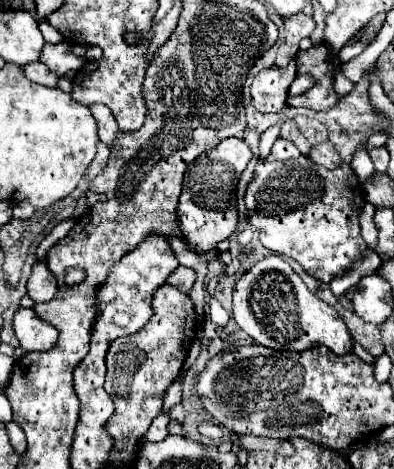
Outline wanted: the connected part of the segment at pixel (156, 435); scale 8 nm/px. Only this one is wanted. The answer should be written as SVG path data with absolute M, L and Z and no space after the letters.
M162 409L160 411L160 415L152 421L152 425L148 427L148 431L146 431L146 439L152 439L152 441L160 441L160 439L166 439L168 437L168 421L170 421L170 417L168 417L168 411L166 409Z

